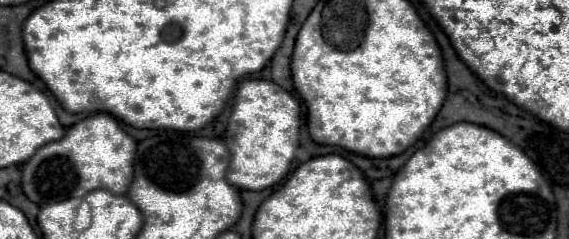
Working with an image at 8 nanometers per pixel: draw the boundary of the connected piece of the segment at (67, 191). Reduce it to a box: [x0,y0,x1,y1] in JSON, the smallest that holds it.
[23,114,135,204]

